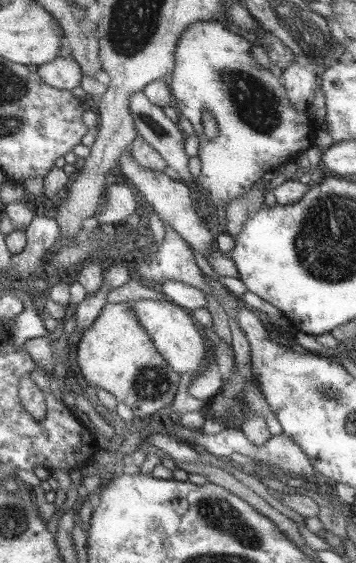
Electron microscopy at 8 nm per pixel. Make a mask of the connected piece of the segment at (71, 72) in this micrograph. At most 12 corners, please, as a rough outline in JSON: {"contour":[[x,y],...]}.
{"contour":[[59,57],[37,67],[47,85],[70,92],[84,75],[72,57]]}

